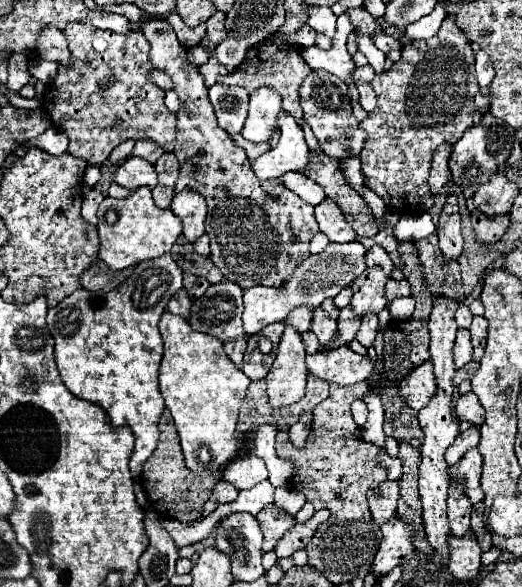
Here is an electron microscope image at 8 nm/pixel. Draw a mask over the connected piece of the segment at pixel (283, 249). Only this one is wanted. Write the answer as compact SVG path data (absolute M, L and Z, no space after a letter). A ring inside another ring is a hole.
M150 17L142 21L140 29L152 47L152 65L170 75L174 91L180 97L174 155L182 169L176 181L176 191L194 189L206 199L206 233L210 235L212 261L218 265L224 279L238 283L242 289L252 285L282 287L282 283L286 283L294 273L294 269L288 269L288 261L292 267L298 267L310 255L308 243L312 235L318 233L314 217L288 217L288 203L304 201L292 191L286 191L278 179L260 181L252 171L246 153L234 145L222 127L218 127L204 79L198 69L188 63L186 49L180 45L170 23L160 17Z

